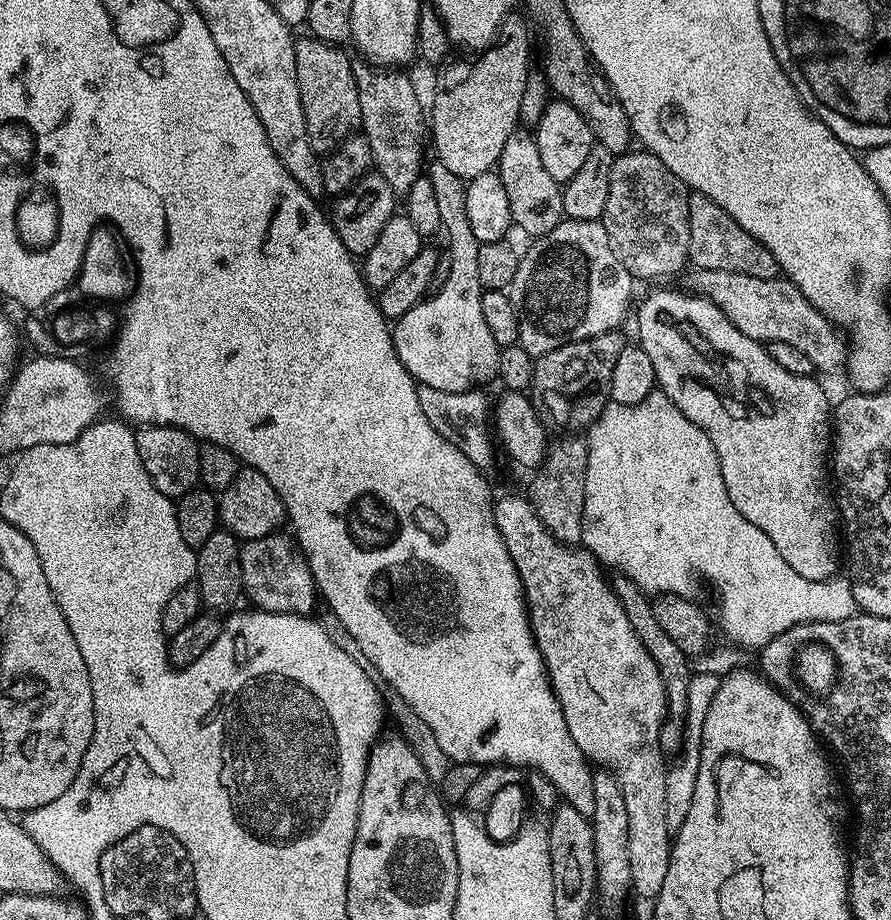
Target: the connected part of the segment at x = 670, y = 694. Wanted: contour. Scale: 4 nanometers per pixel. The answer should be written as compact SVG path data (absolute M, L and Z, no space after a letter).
M617 575L615 579L611 581L611 585L616 591L616 597L626 610L626 618L630 618L630 626L634 626L638 638L642 638L642 646L646 646L650 658L654 660L654 666L658 668L658 674L662 676L662 686L666 692L666 702L668 703L668 715L665 716L664 725L660 731L660 747L668 754L679 753L680 749L684 747L688 726L686 694L690 679L689 657L685 656L682 650L678 650L678 646L674 646L674 642L666 635L666 630L662 630L662 626L658 626L658 618L654 618L649 593L645 592L643 588L639 588L629 576Z

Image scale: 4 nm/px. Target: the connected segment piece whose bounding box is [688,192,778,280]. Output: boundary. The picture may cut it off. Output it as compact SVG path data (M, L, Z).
M692 192L688 197L688 209L690 210L690 246L688 247L688 259L695 267L706 270L730 270L734 274L746 274L754 278L766 278L775 280L778 269L774 262L774 254L766 250L754 234L746 234L718 202L706 198L702 194Z

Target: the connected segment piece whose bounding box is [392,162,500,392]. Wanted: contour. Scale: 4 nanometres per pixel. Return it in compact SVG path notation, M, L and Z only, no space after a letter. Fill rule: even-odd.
M439 162L427 165L426 175L438 197L438 212L443 231L448 231L446 255L450 258L450 274L431 294L395 321L392 328L394 350L414 377L417 385L434 386L434 390L470 392L497 379L500 347L494 342L482 314L482 298L486 291L478 278L480 243L470 231L466 219L466 184L458 174L450 174Z

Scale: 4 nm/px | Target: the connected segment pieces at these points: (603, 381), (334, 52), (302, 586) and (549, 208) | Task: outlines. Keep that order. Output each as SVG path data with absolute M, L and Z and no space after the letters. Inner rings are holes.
M617 330L598 334L594 338L558 346L558 350L545 356L535 357L530 399L537 413L549 425L557 424L564 428L560 430L584 430L608 407L614 362L618 362L618 354L622 354L626 346L622 333Z
M304 34L296 40L294 66L298 66L298 90L302 94L302 110L306 114L306 134L310 134L310 146L317 154L329 154L348 136L361 127L360 107L358 106L358 86L352 73L353 61L348 61L343 47L327 44L311 34Z
M273 534L257 540L245 540L240 546L240 565L244 579L244 596L252 599L262 612L312 616L318 604L316 579L304 553L291 535Z
M517 130L502 146L498 171L502 178L502 187L506 189L506 198L510 198L510 214L513 225L528 235L528 238L545 236L554 226L565 219L562 206L562 186L542 167L542 158L538 155L538 146L531 135Z

